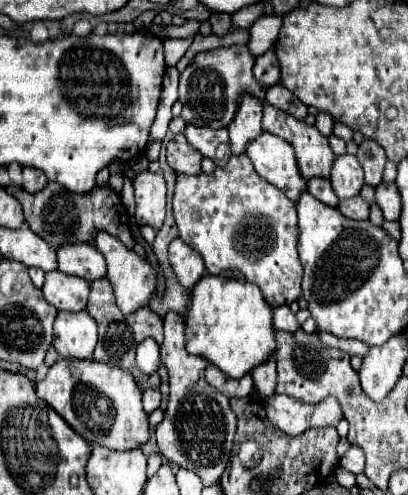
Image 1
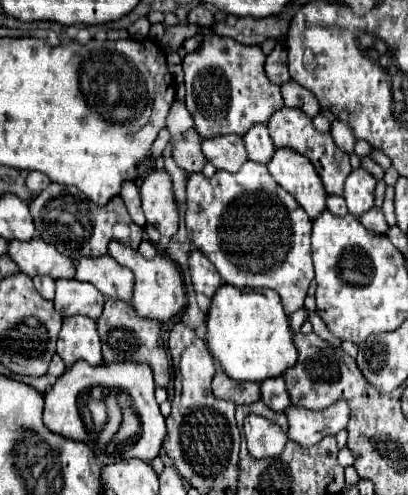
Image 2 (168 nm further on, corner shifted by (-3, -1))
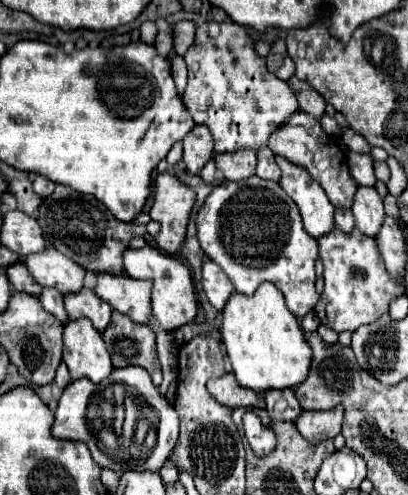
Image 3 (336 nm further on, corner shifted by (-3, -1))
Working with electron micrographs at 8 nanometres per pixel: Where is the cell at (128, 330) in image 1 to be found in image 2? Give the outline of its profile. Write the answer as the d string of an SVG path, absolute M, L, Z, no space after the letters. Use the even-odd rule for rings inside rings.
M106 300L102 316L98 318L98 332L102 340L102 358L106 364L110 362L144 362L154 372L156 386L166 388L170 384L170 364L162 342L162 328L156 320L140 318L134 308L124 300Z

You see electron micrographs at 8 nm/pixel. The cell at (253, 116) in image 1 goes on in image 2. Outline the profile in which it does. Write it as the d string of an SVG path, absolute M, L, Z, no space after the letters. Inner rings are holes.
M254 124L242 136L242 140L244 140L244 148L248 152L248 158L254 162L266 164L266 160L270 160L270 154L274 154L274 144L270 140L266 124Z

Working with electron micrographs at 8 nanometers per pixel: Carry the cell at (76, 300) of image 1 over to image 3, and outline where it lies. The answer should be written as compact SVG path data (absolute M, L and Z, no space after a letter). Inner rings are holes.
M82 288L82 292L74 296L66 296L64 304L66 304L66 312L70 320L88 318L98 332L104 332L112 316L110 304L106 304L104 300L98 300L96 292L88 288Z

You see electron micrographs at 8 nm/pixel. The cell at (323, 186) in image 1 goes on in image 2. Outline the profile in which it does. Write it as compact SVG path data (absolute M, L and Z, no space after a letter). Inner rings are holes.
M328 196L326 206L334 216L346 216L348 214L348 208L346 208L346 202L342 196Z

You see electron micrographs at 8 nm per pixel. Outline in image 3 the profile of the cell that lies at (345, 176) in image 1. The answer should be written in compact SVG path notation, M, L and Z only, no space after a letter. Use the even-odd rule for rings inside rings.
M360 186L356 196L354 196L352 212L354 212L356 228L366 236L376 238L378 232L380 232L380 226L382 226L382 222L386 218L384 204L382 204L382 198L378 196L376 188Z

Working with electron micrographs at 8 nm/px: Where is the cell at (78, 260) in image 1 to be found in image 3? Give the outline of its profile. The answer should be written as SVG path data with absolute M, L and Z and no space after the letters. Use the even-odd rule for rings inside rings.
M98 274L94 290L116 312L130 316L136 324L150 322L152 316L152 288L146 280L134 280L130 276L106 276Z

